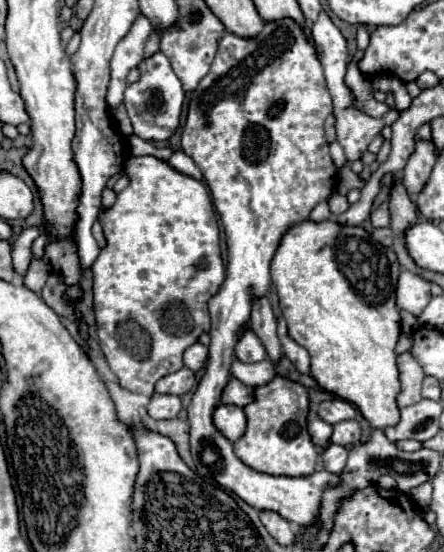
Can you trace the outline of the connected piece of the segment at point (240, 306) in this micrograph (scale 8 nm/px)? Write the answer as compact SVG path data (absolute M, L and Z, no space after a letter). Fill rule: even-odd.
M282 18L264 22L264 30L254 38L242 38L232 32L226 32L218 44L216 58L210 66L210 72L200 80L198 88L192 92L188 118L182 130L182 152L194 160L194 164L202 170L204 180L212 192L214 206L220 214L226 232L228 244L228 266L226 280L216 296L210 298L208 310L212 318L210 328L210 344L208 344L208 364L206 372L198 382L194 398L188 406L188 422L190 422L190 452L196 464L198 476L204 480L218 482L222 488L234 492L244 502L254 506L256 510L274 510L280 512L282 518L296 522L300 526L308 526L318 520L318 508L322 500L322 492L328 486L338 482L336 474L326 470L314 472L310 476L290 478L290 476L270 476L256 472L246 466L234 452L232 442L218 432L212 422L214 410L222 404L222 390L230 380L230 366L234 362L234 346L240 340L240 334L250 322L252 302L256 298L266 296L270 288L270 260L280 244L282 234L308 218L312 208L326 200L336 188L336 168L328 154L328 146L324 140L324 120L332 114L332 100L326 88L322 64L318 60L316 48L312 40L304 34L302 26L296 20Z

